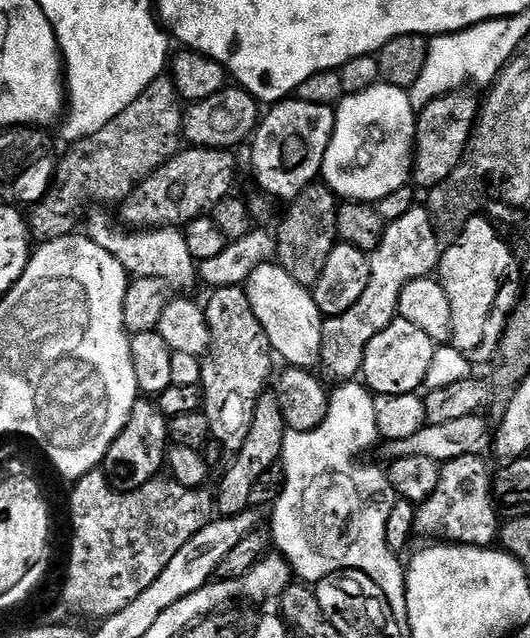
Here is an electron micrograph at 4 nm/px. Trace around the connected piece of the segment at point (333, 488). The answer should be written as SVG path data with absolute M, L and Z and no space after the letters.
M344 380L339 383L337 390L333 389L328 396L328 411L326 412L326 420L322 420L322 424L318 424L318 428L314 428L310 432L294 432L287 429L285 432L285 442L283 457L289 458L289 462L284 466L284 491L280 494L280 499L276 502L276 511L272 514L272 528L270 527L271 541L274 543L275 549L283 554L288 563L292 566L293 575L297 579L303 580L308 584L315 584L321 578L339 575L346 570L361 570L366 576L370 576L377 584L378 588L382 588L382 592L388 598L390 608L397 616L404 616L408 613L408 605L406 604L406 566L402 561L396 559L396 554L392 551L392 546L388 543L388 517L392 514L392 505L398 502L398 495L389 482L389 475L379 470L376 466L367 466L364 462L359 462L356 457L363 450L368 450L375 444L376 440L381 437L378 426L378 416L375 412L376 399L367 385L360 380Z

